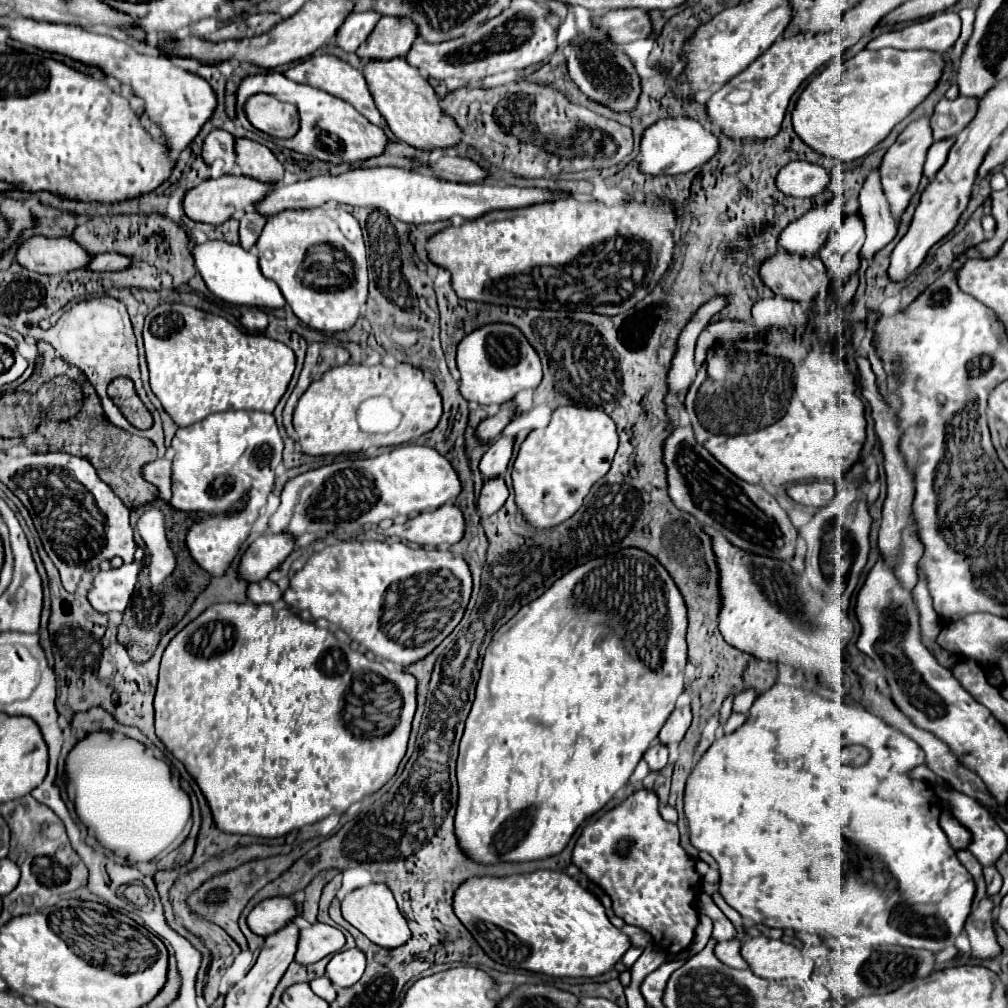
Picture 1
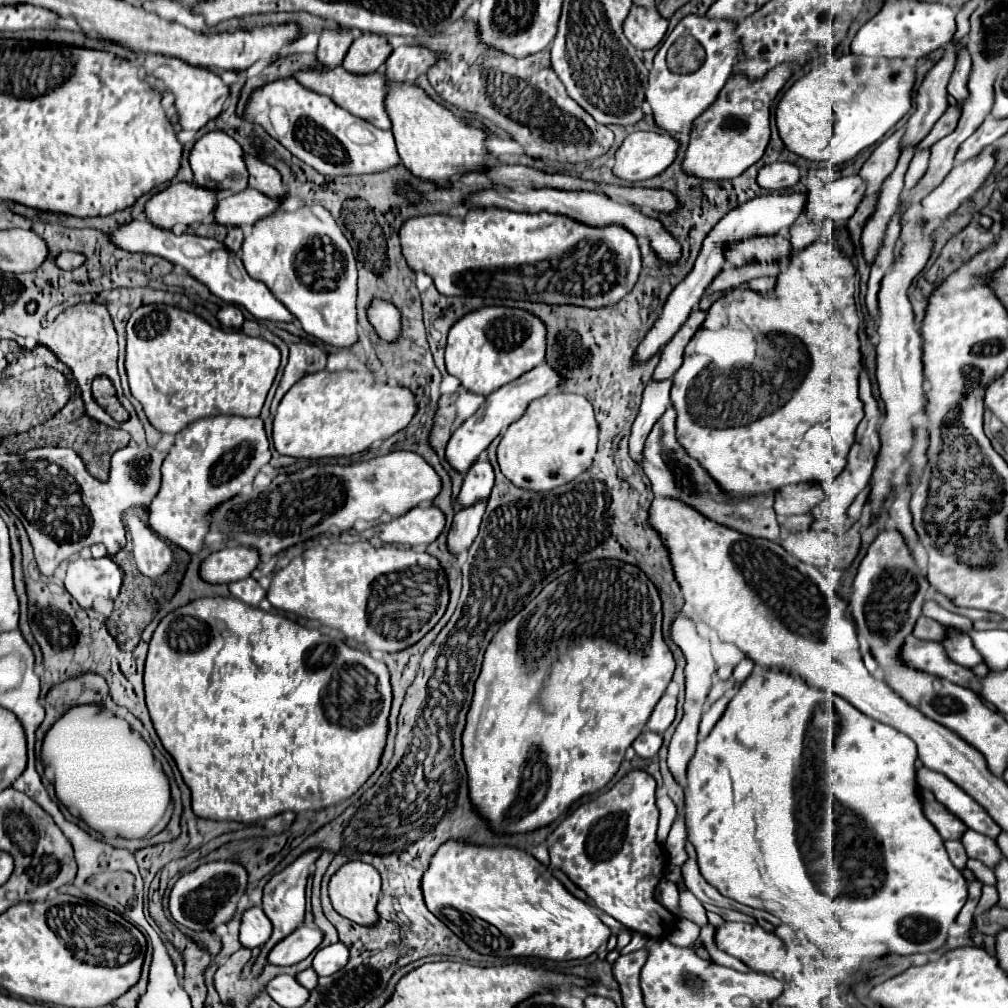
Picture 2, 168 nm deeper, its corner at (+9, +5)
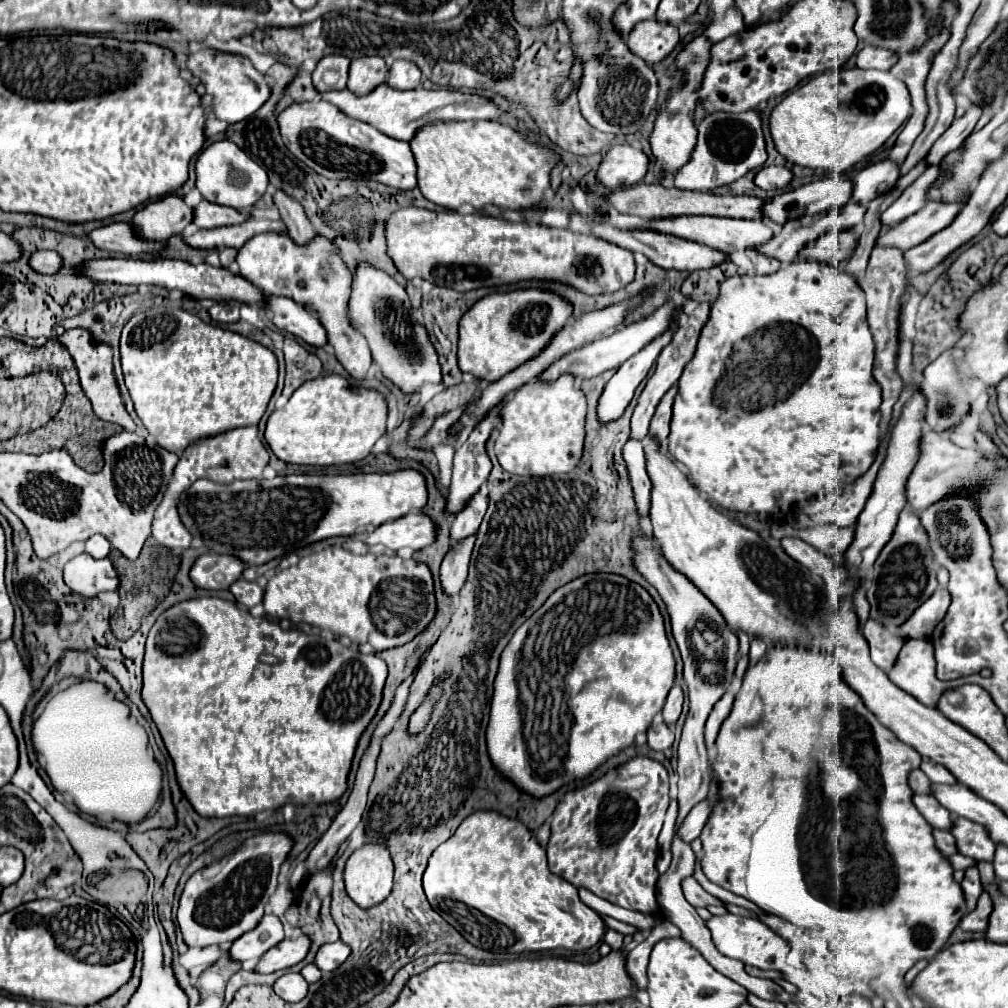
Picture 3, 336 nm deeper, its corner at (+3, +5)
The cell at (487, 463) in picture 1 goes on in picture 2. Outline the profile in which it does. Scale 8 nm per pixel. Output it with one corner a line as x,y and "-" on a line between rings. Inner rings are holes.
479,457
475,465
465,473
465,481
459,493
459,507
469,507
479,499
487,499
495,483
495,473
487,457

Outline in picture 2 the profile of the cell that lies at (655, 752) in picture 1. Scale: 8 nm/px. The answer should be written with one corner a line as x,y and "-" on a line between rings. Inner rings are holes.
643,731
635,741
633,741
633,749
641,759
651,759
657,755
659,747
661,747
663,739
661,735
653,733
653,731

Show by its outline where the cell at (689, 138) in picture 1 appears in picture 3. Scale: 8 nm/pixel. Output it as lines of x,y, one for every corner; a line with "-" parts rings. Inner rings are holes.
617,145
603,155
595,177
605,189
615,191
641,181
647,167
649,159
641,149
635,149
631,145

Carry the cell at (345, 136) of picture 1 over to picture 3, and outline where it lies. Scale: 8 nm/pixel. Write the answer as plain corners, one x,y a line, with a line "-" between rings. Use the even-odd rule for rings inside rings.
323,99
293,103
279,115
279,127
287,149
327,179
369,179
401,191
417,187
415,161
409,143
391,139
375,127
347,117

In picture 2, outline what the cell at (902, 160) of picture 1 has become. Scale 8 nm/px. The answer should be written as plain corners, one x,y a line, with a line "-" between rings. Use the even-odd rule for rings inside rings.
949,47
947,53
935,67
927,73
925,81
917,89
915,97
915,113
909,115
903,129
907,129
907,137
903,137
903,149
919,145
935,125
935,121
947,109
947,81
953,71
957,47

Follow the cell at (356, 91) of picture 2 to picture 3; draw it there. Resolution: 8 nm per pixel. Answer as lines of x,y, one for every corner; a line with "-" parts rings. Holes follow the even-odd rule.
387,83
379,85
375,91
371,91
365,97
355,97
351,91
329,91
323,93
321,99
337,105
341,111
345,111
349,117
359,119
363,123
373,125
381,133
399,139
399,141
411,141
419,129
433,123
449,123
449,121
475,121
475,119
503,119
505,111
501,111
491,99
479,95
479,93
463,93
463,91
449,91
449,89
435,89
427,91
423,87
417,87
413,91
397,91
391,89

